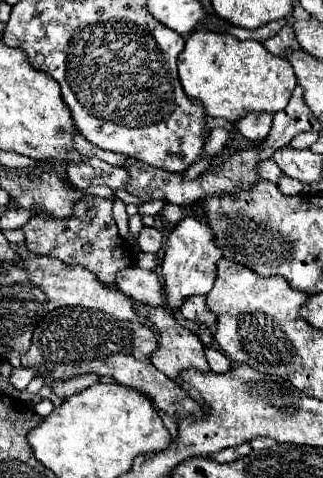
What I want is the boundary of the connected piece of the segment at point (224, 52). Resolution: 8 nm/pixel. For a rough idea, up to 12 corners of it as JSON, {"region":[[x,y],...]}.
{"region":[[193,31],[185,93],[229,123],[285,109],[297,83],[259,41]]}

